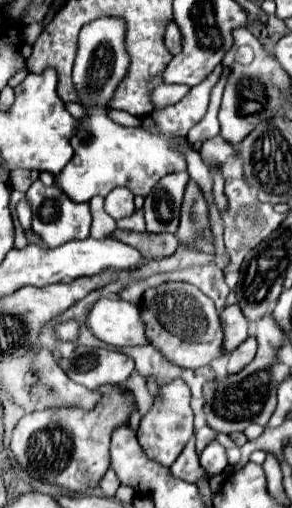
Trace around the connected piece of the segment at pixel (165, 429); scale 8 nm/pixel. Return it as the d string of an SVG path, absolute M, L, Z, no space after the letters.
M173 379L171 383L165 383L159 387L159 395L153 397L151 409L145 413L145 417L139 423L137 439L147 457L165 463L165 467L171 467L189 437L193 435L193 411L191 411L191 393L189 387L183 383L183 379Z

